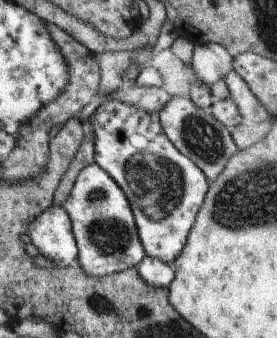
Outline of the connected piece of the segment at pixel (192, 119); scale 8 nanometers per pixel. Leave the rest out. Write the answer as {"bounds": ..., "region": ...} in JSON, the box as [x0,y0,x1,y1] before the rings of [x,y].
{"bounds":[159,95,237,185],"region":[[[172,95],[159,113],[159,123],[176,150],[189,158],[205,176],[208,185],[222,172],[228,159],[237,151],[231,133],[207,109],[198,108],[189,98]]]}

